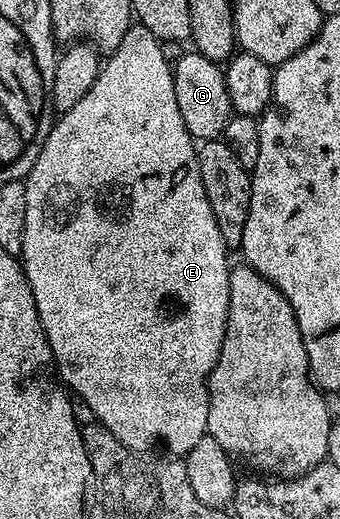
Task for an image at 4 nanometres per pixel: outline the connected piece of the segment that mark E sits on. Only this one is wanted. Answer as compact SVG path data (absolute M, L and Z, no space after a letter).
M139 25L129 27L118 49L103 60L89 92L53 122L46 145L40 147L38 161L34 161L24 183L26 229L19 258L34 293L34 305L52 350L54 366L67 390L81 396L94 409L96 422L110 429L110 433L132 451L144 453L151 443L164 442L176 454L173 456L183 457L208 434L208 375L220 356L226 329L226 313L230 305L230 248L224 242L218 221L214 219L214 209L206 197L198 147L183 124L174 93L173 64L164 56L163 50L165 48L150 29Z

